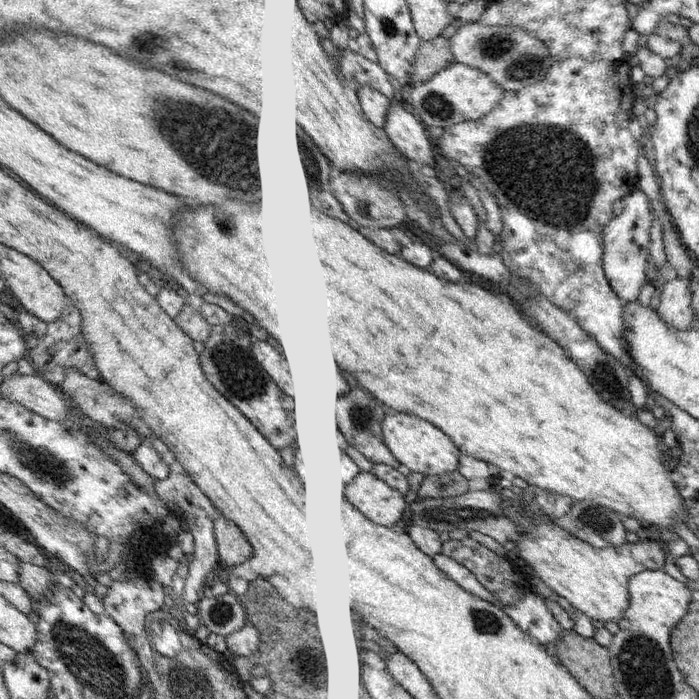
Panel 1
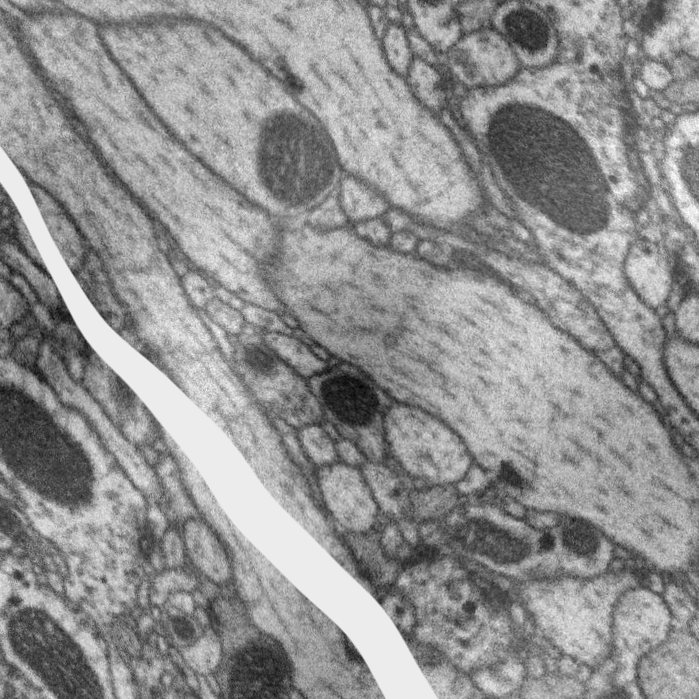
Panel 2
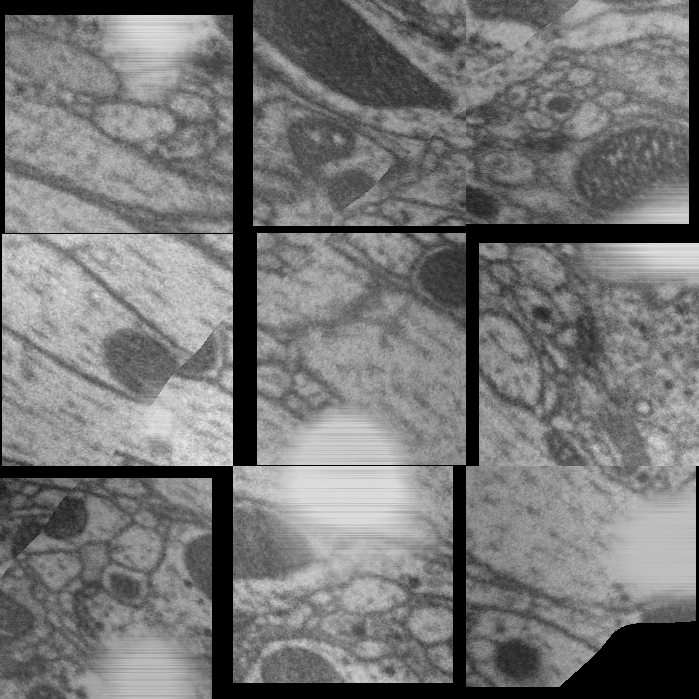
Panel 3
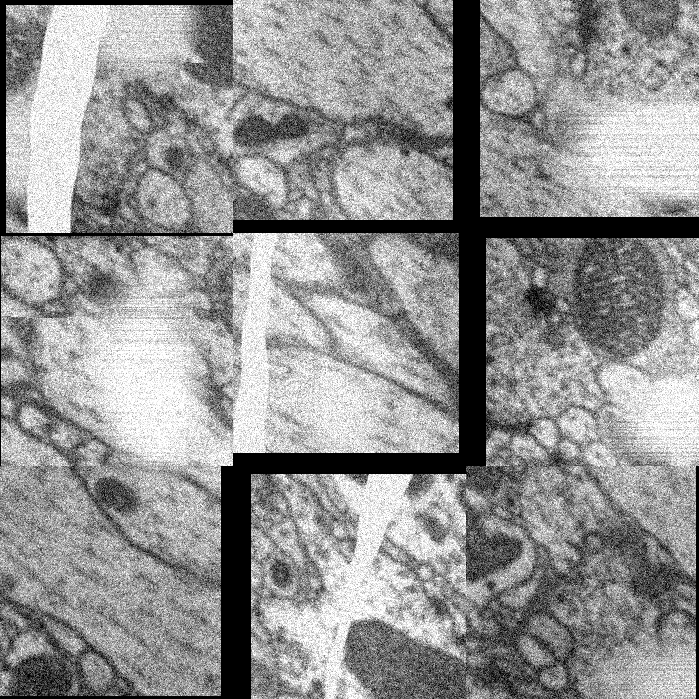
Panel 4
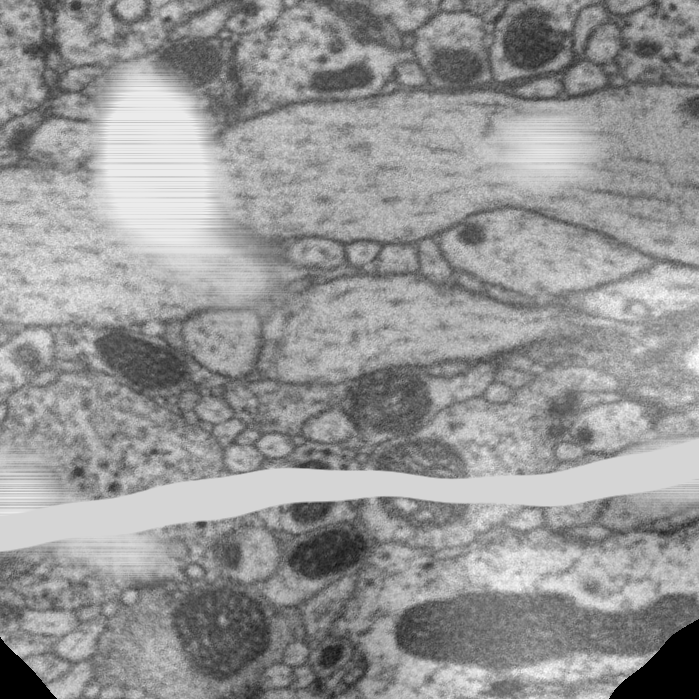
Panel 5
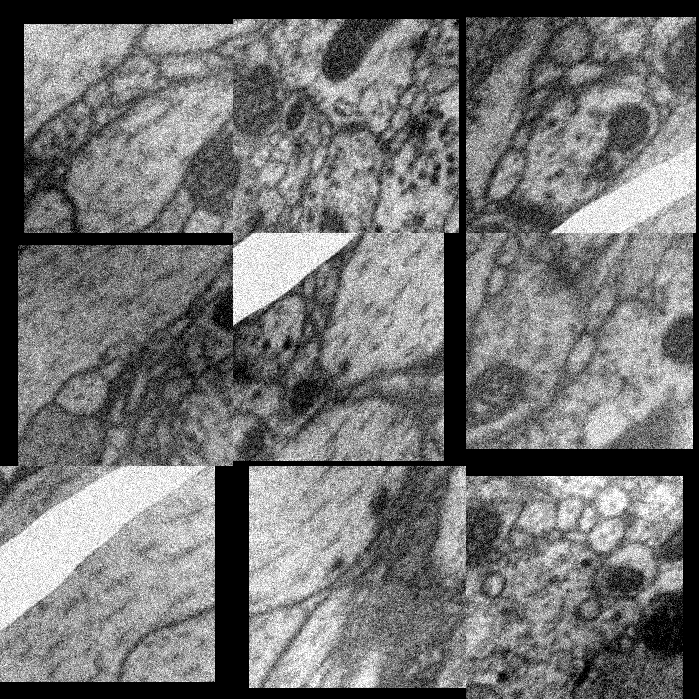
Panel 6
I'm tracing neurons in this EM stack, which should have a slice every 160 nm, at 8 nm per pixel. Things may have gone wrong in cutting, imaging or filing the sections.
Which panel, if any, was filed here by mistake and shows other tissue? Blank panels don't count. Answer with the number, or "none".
none

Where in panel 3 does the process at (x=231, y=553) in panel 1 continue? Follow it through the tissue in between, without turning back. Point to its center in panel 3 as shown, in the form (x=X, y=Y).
(x=508, y=166)

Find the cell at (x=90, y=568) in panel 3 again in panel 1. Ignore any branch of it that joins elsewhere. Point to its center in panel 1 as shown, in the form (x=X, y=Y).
(x=433, y=56)

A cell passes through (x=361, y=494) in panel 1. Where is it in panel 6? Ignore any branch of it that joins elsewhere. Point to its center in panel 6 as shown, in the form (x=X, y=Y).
(x=604, y=536)

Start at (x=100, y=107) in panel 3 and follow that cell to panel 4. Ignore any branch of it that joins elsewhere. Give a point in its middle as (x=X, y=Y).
(x=160, y=198)

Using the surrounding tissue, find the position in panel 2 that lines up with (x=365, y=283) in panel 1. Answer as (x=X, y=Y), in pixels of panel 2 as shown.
(x=353, y=280)

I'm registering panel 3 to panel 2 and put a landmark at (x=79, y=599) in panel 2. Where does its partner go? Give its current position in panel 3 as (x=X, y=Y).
(x=475, y=52)

